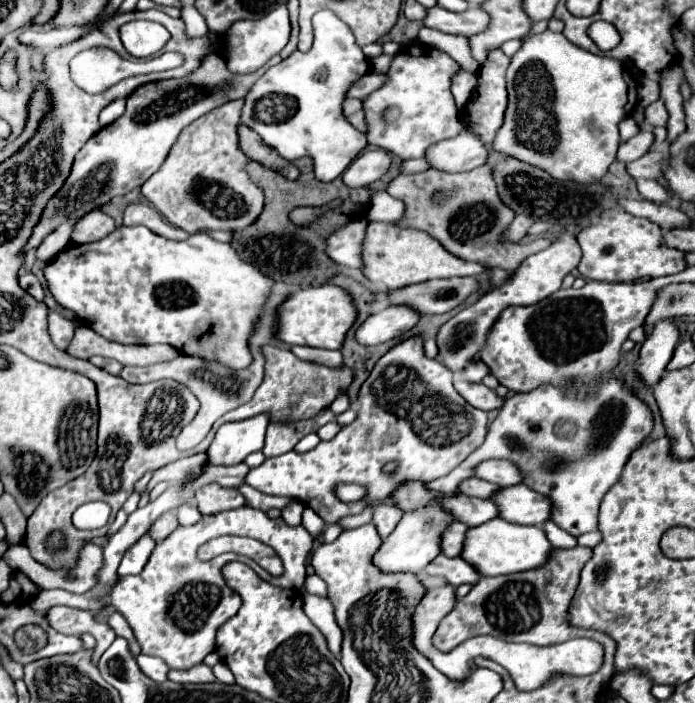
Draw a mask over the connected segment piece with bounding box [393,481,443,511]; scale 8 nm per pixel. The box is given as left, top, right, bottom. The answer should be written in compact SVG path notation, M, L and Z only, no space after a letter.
M405 483L403 487L399 487L393 493L393 499L397 499L399 509L401 511L413 511L419 509L423 505L427 505L431 499L437 499L443 493L435 493L435 491L427 491L423 483Z

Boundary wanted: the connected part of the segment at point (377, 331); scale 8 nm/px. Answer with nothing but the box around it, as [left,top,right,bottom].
[355,305,421,345]

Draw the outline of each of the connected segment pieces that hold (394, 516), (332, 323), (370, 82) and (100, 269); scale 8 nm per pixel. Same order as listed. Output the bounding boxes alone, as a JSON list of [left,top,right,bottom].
[[373,505,403,539],[277,285,357,349],[349,75,387,99],[45,225,273,371]]

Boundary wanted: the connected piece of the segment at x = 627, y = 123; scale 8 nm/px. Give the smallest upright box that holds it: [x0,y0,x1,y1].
[619,117,639,143]

